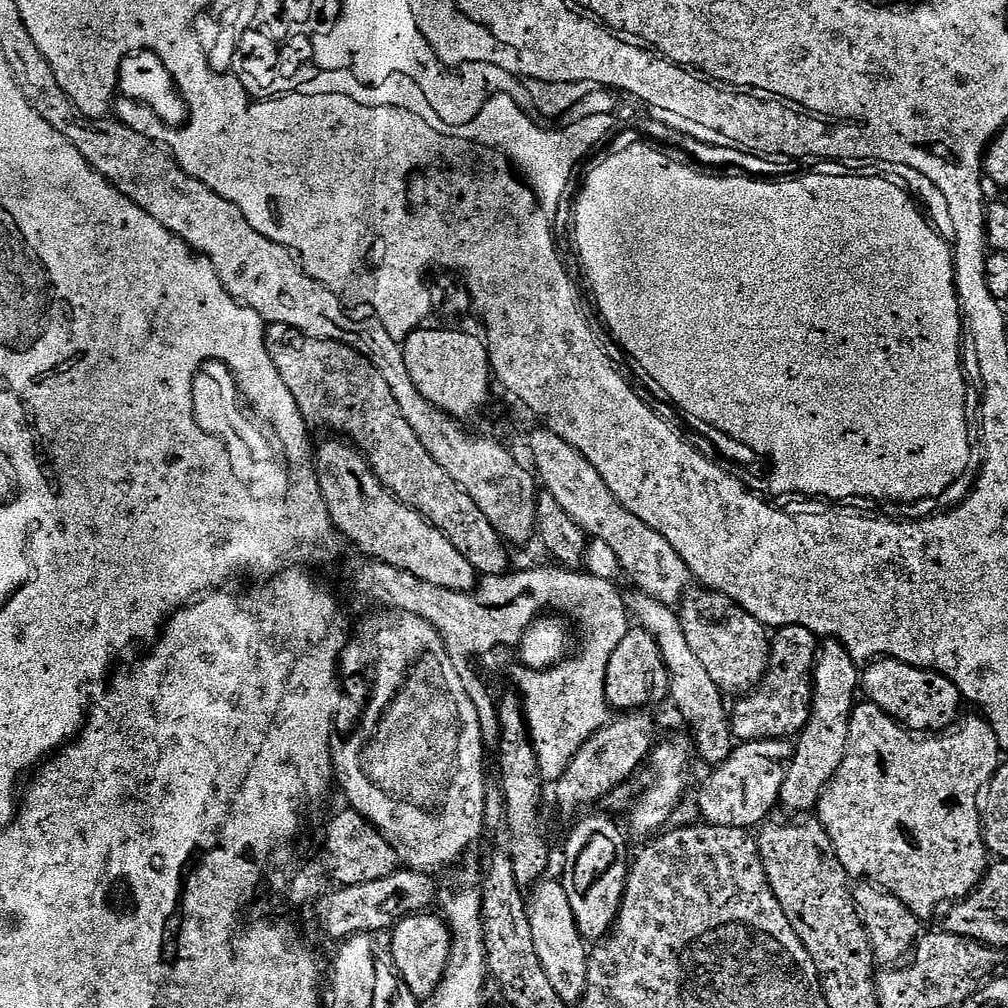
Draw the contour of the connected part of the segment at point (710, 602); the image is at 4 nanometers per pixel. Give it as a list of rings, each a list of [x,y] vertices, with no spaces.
[[[700,590],[697,596],[688,596],[678,607],[682,634],[689,643],[690,650],[702,662],[703,669],[710,674],[720,691],[732,698],[747,694],[759,684],[767,668],[769,633],[763,624],[757,622],[749,612],[744,612],[726,596],[711,590]]]

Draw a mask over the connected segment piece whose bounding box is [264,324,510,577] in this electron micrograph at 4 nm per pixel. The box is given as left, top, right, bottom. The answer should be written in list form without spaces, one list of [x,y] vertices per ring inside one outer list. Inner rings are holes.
[[[268,324],[265,327],[264,350],[270,354],[282,382],[286,384],[286,390],[290,390],[294,402],[298,402],[298,410],[307,424],[313,429],[329,428],[332,431],[329,433],[351,441],[367,460],[380,485],[430,521],[481,577],[502,576],[509,571],[509,545],[494,530],[494,526],[490,526],[486,514],[474,506],[470,494],[466,494],[456,480],[450,478],[450,474],[446,474],[446,470],[442,470],[442,466],[438,466],[430,454],[426,454],[418,436],[414,430],[410,430],[410,422],[402,418],[402,410],[398,410],[398,402],[394,402],[394,394],[390,394],[386,378],[382,378],[382,374],[365,356],[337,340],[321,340],[312,334],[297,334],[293,328],[281,324]]]

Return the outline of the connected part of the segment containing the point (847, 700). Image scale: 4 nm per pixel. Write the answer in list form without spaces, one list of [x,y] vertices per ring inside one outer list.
[[[825,639],[816,649],[816,662],[812,666],[812,709],[806,726],[795,741],[781,784],[779,803],[783,806],[785,804],[790,811],[808,812],[811,808],[813,811],[819,805],[820,795],[834,778],[846,754],[848,723],[861,684],[862,672],[857,661],[839,642]]]

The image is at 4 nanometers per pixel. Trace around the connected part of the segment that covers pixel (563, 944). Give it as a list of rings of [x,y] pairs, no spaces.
[[[559,882],[539,883],[529,895],[526,902],[528,921],[531,928],[531,941],[534,942],[535,954],[542,964],[550,986],[558,998],[567,1006],[579,1003],[585,992],[586,970],[588,969],[588,948],[586,942],[577,930],[573,910],[566,898],[563,885]]]

